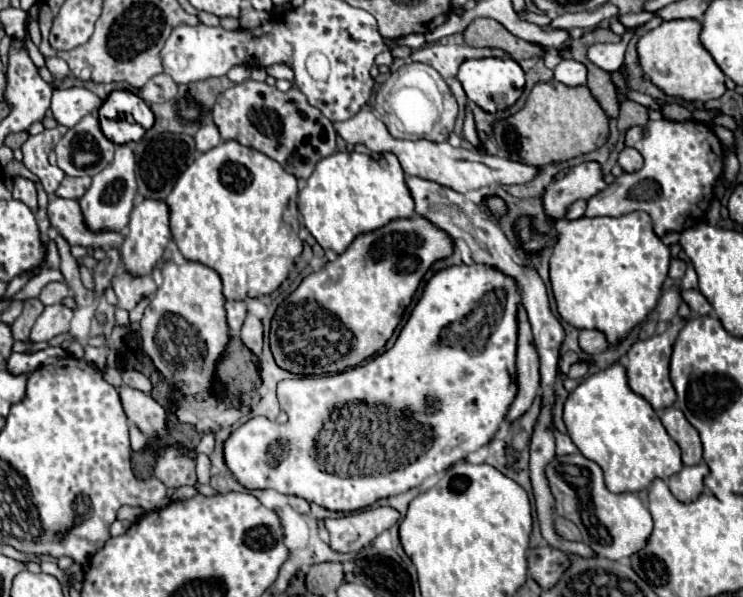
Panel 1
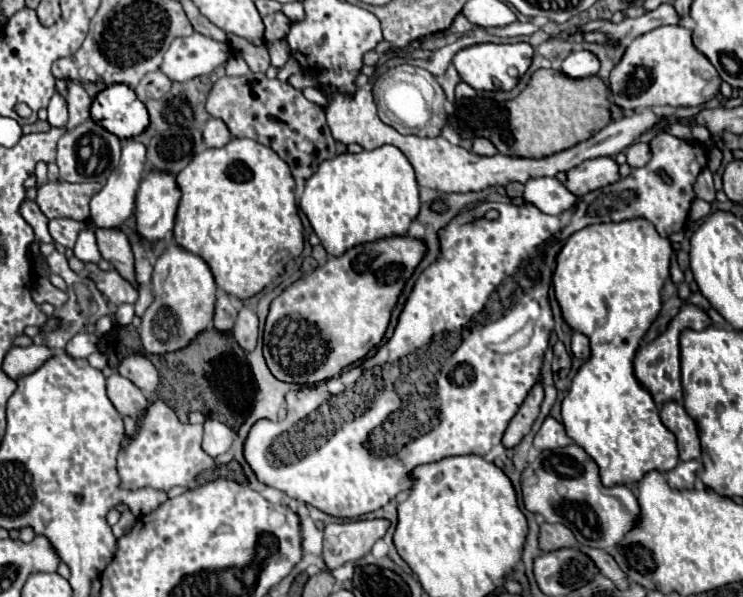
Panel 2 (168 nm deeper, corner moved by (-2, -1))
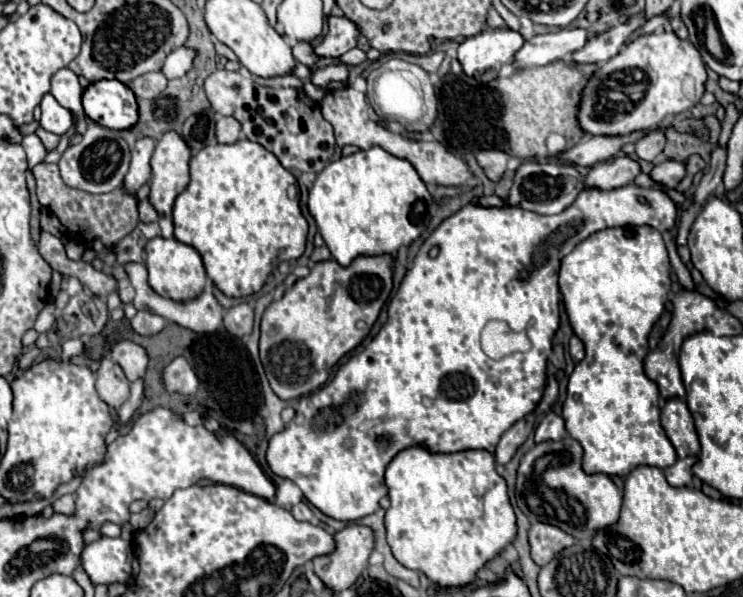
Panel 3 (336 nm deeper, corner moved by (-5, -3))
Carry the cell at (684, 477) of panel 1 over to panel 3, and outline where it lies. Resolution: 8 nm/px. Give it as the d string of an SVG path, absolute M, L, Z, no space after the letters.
M686 456L682 460L676 460L676 464L664 468L666 480L670 486L690 486L692 482L692 466L698 458L696 456Z

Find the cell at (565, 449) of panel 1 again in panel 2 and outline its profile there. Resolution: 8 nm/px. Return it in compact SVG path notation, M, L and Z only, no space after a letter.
M547 416L543 426L539 428L539 432L535 434L535 448L537 450L555 450L555 448L563 448L571 444L571 438L567 436L565 428L561 422L557 422L555 418Z

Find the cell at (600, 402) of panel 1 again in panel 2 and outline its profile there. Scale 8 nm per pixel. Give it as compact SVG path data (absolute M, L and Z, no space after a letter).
M635 218L623 222L591 224L575 232L557 256L553 288L563 318L573 330L583 332L591 340L591 358L573 378L569 394L561 406L561 416L567 436L597 462L601 470L601 482L605 486L633 484L651 470L667 472L673 470L679 462L679 450L673 432L663 426L651 394L637 382L633 374L635 350L661 310L661 288L669 278L671 254L671 242L661 238L651 222L645 218Z

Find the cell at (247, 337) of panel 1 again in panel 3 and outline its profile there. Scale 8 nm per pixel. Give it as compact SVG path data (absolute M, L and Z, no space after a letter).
M246 302L236 304L224 314L224 328L238 338L248 336L252 332L252 326L254 326L254 310Z

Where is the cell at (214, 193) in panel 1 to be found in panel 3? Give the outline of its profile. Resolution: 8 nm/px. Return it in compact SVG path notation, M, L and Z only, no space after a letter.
M240 138L236 144L214 144L202 148L190 160L190 184L178 194L172 218L174 218L174 238L196 248L204 260L208 278L226 296L242 298L258 292L276 264L282 260L296 260L304 254L308 234L308 222L302 216L298 200L286 196L288 184L296 178L290 170L282 168L278 158L262 148L258 142Z

